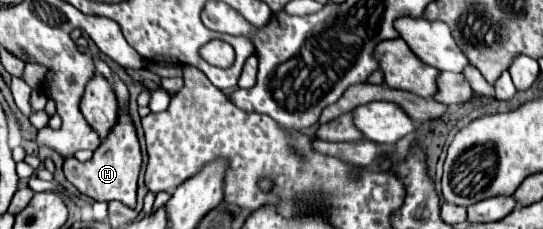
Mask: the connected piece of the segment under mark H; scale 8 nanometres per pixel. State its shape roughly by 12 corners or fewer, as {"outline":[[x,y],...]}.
{"outline":[[125,111],[65,177],[95,201],[137,205],[141,149]]}

